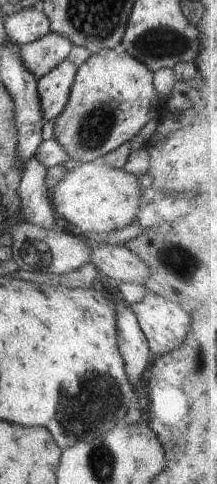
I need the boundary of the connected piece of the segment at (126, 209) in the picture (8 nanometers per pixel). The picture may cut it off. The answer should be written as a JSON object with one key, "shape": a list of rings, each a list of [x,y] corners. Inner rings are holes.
{"shape":[[[83,162],[55,185],[50,194],[53,209],[75,225],[82,235],[88,233],[109,233],[129,227],[137,221],[137,211],[143,197],[143,187],[139,187],[139,176],[127,169],[111,167],[99,162]]]}

